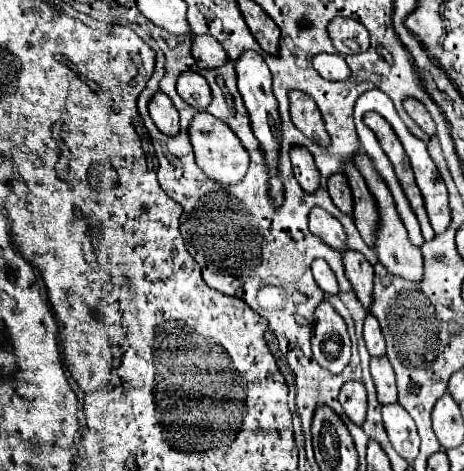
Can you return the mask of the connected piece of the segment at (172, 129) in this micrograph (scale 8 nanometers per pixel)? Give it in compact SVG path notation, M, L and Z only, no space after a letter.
M157 91L153 95L153 99L149 101L149 113L151 113L153 123L165 135L177 135L179 133L179 113L177 113L175 105L171 103L171 99L167 95L163 95L161 91Z

